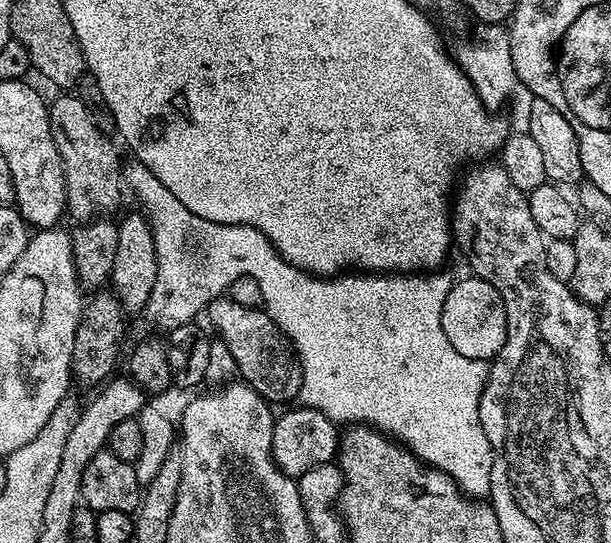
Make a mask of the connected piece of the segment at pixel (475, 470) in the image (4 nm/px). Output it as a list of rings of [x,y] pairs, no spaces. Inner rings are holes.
[[[129,161],[122,170],[122,178],[128,186],[144,201],[142,213],[148,219],[152,235],[154,236],[154,252],[158,256],[158,280],[154,280],[154,292],[150,292],[150,300],[146,307],[146,315],[156,326],[167,327],[169,324],[188,324],[193,321],[196,313],[203,311],[213,298],[221,297],[225,293],[227,286],[232,286],[236,282],[236,274],[245,274],[248,278],[253,278],[260,285],[260,290],[268,294],[266,309],[274,320],[274,324],[282,333],[287,336],[292,343],[293,350],[300,360],[300,371],[302,372],[302,384],[300,385],[299,401],[312,410],[322,410],[333,422],[337,424],[363,424],[365,426],[375,426],[377,430],[383,430],[385,434],[396,439],[397,442],[408,447],[421,462],[436,467],[437,470],[444,470],[450,477],[460,485],[463,493],[477,499],[483,499],[488,494],[490,488],[490,476],[492,475],[492,460],[494,451],[490,440],[486,440],[486,432],[480,423],[478,416],[478,404],[484,391],[484,382],[488,379],[490,369],[487,361],[470,356],[462,356],[462,352],[454,349],[454,344],[446,340],[446,332],[442,332],[442,304],[450,292],[454,278],[453,275],[440,274],[444,272],[393,272],[391,274],[381,274],[379,272],[344,272],[339,276],[324,277],[315,274],[308,274],[304,270],[299,270],[297,266],[292,266],[285,260],[277,250],[272,247],[272,242],[265,234],[258,232],[249,226],[231,226],[230,224],[218,224],[210,220],[202,220],[202,216],[194,216],[186,204],[178,201],[178,196],[162,184],[146,167],[138,161]]]

